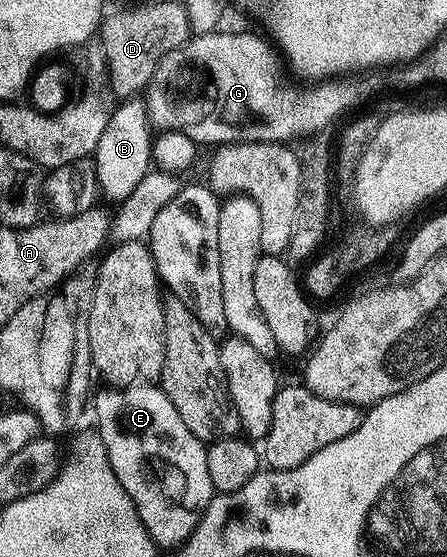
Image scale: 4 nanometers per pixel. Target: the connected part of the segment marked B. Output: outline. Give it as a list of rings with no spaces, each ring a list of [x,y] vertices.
[[[128,98],[120,102],[116,109],[111,109],[106,130],[102,130],[102,138],[98,138],[94,153],[96,186],[103,199],[105,196],[113,202],[125,200],[134,190],[134,186],[142,182],[152,164],[153,139],[148,123],[148,107],[143,99]]]

